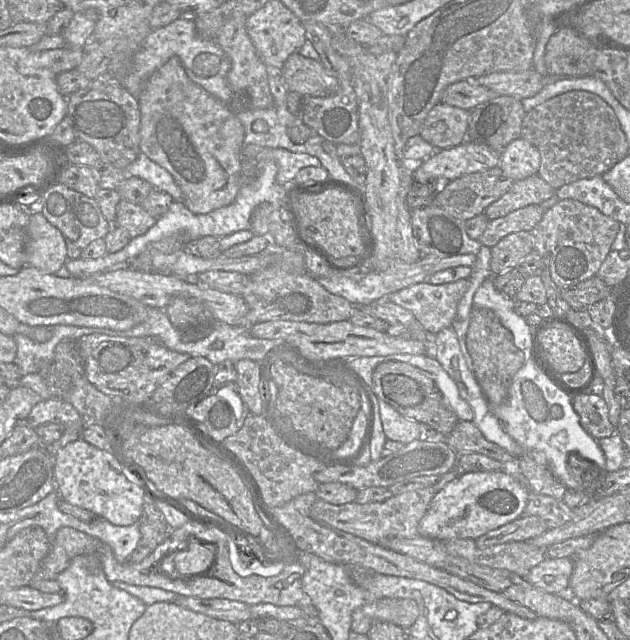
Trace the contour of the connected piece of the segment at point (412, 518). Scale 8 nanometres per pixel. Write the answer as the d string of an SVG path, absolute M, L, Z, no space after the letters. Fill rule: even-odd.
M426 487L393 495L384 502L367 504L358 504L354 501L342 505L333 505L318 498L311 507L310 517L320 524L373 543L379 543L383 539L414 538L420 536L418 526L421 519L425 516L433 497L433 487Z

